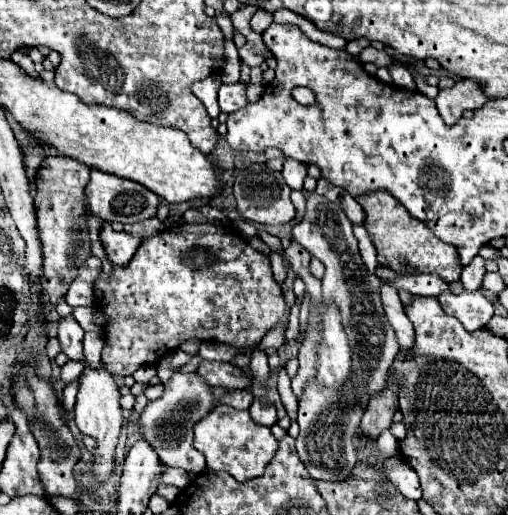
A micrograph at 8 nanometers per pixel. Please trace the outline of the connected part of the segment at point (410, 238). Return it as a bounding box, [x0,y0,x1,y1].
[356,191,462,283]

